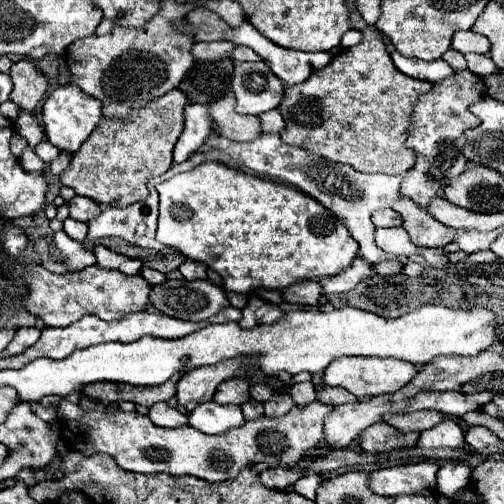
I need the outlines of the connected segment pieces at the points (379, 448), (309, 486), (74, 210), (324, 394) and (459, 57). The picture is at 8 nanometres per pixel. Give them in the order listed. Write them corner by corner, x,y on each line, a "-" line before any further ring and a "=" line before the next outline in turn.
377,422
375,426
369,426
367,430
363,430
363,434
359,436
361,440
361,448
365,452
391,452
397,448
411,448
415,446
419,434
411,432
411,434
401,434
397,430
393,430
393,426
387,426
385,422
=
307,470
307,472
303,474
303,478
295,484
295,492
299,492
301,496
305,496
305,498
309,498
309,500
315,500
317,488
321,486
323,480
325,480
325,476
321,476
321,474
313,472
313,470
=
75,196
71,202
69,202
69,210
71,210
71,218
75,220
83,220
83,222
89,222
91,218
97,218
99,216
99,204
85,198
85,196
=
321,388
317,390
317,400
323,404
345,404
345,402
357,402
357,398
353,394
347,394
347,390
339,390
339,388
=
447,50
447,52
445,52
445,62
447,62
455,72
467,70
467,62
465,62
463,54
457,52
457,50

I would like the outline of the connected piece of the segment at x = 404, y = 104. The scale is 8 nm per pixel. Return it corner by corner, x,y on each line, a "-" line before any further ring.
369,28
363,32
363,40
335,56
325,68
313,72
311,78
299,86
289,86
281,102
281,114
285,120
285,130
281,132
281,140
291,146
299,146
309,150
325,160
349,164
359,172
381,172
381,174
401,174
407,172
417,156
413,150
405,146
407,140
407,126
413,114
413,106
417,104
419,96
433,88
431,82
415,80
411,76
401,74
391,56
385,52
385,44
377,30

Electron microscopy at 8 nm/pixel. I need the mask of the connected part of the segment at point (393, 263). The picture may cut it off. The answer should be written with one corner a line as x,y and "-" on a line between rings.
385,260
385,262
377,262
373,264
373,270
379,274
379,276
393,276
397,272
401,272
403,264
399,260

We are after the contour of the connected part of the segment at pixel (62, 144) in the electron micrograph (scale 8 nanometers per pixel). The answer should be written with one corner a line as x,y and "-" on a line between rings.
67,84
67,86
57,88
55,92
51,92
47,96
47,100
43,102
43,108
41,108
47,140
63,152
71,152
71,154
77,152
81,148
81,144
89,138
89,134
97,128
102,115
101,108
100,100
95,100
95,98
83,94
77,86

